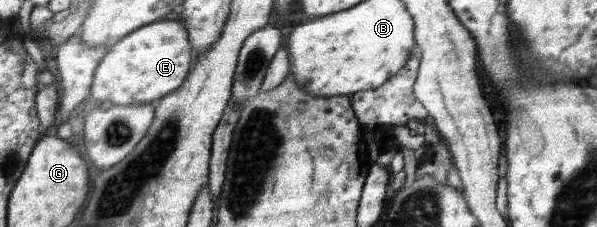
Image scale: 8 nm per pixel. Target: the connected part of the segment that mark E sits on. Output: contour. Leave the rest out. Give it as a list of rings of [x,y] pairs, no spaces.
[[[161,19],[135,30],[117,41],[108,54],[97,66],[96,77],[93,78],[92,101],[109,101],[113,105],[141,105],[142,103],[154,104],[161,98],[180,89],[187,80],[192,68],[192,43],[189,42],[188,31],[177,20]]]

